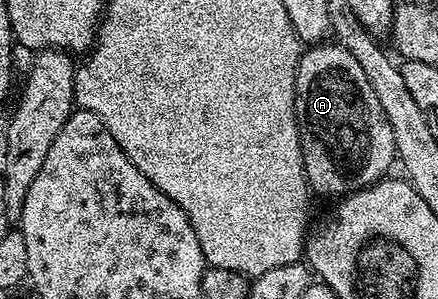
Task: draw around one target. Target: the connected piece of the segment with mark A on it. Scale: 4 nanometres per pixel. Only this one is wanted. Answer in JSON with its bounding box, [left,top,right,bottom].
[294,43,396,199]

